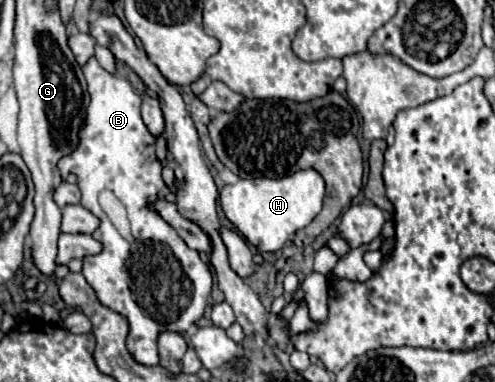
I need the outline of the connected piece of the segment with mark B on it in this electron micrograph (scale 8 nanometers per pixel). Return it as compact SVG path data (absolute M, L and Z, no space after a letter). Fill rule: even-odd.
M91 58L83 66L89 94L91 94L91 104L87 108L87 122L85 128L81 130L79 138L81 144L77 150L71 152L71 156L63 158L57 165L62 179L68 174L77 174L77 186L81 190L81 206L91 210L95 216L101 218L101 226L93 232L93 236L103 242L103 252L97 256L85 256L83 258L83 276L91 284L91 288L97 292L99 300L109 306L111 310L123 314L129 318L129 336L127 336L127 348L133 354L133 358L139 364L145 366L155 366L159 364L157 356L157 334L161 330L171 330L179 328L179 322L197 322L203 316L203 310L207 306L207 298L211 294L211 284L213 276L209 266L199 258L199 252L187 248L187 244L179 238L179 234L155 212L147 208L147 202L165 198L169 188L165 186L161 178L161 164L155 156L155 136L149 134L147 126L141 120L139 108L141 108L141 98L133 92L131 84L125 78L117 78L109 72L105 72L95 58ZM103 188L109 188L125 206L127 218L131 222L131 238L123 238L109 216L101 210L97 196Z

